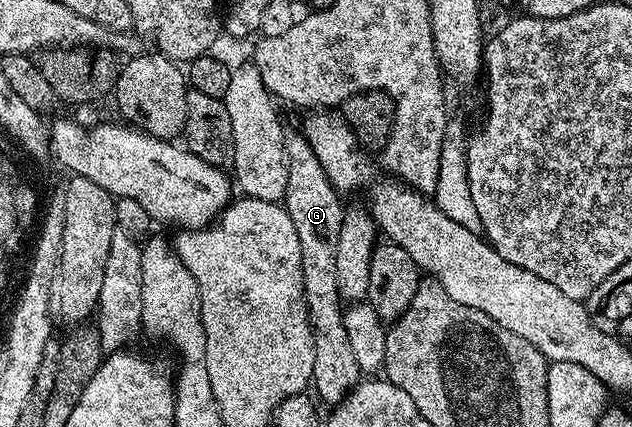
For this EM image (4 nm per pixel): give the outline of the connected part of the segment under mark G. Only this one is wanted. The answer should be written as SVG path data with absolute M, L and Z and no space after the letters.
M288 131L283 137L289 170L285 207L289 218L293 218L293 226L297 229L297 238L301 242L303 297L307 303L307 315L311 318L315 347L311 375L313 388L319 391L320 401L323 399L328 406L336 406L361 380L357 358L353 358L349 334L345 331L345 304L339 294L337 278L337 238L343 225L345 205L339 201L342 200L340 193L329 182L321 162L317 162L317 154L313 154L307 137L295 132Z

